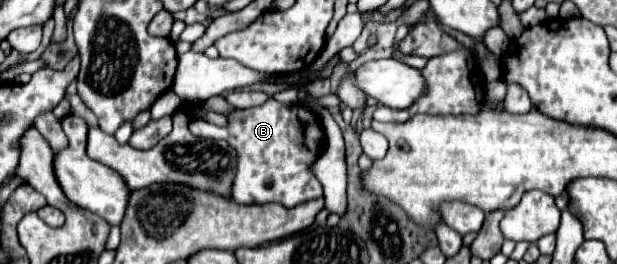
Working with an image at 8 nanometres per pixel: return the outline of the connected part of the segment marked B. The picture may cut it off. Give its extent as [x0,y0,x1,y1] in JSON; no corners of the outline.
[189,98,323,208]

